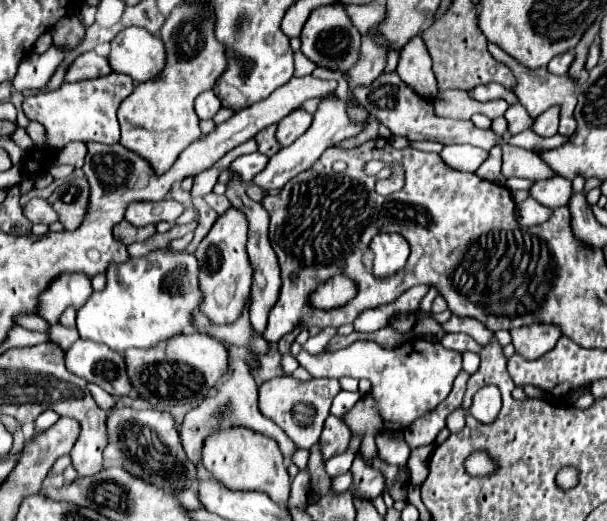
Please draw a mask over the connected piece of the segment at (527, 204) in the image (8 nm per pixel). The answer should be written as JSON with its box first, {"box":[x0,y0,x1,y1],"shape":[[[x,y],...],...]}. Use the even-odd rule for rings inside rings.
{"box":[517,198,553,226],"shape":[[[533,198],[523,200],[517,208],[519,208],[519,218],[517,218],[517,220],[519,220],[519,224],[523,224],[523,226],[543,224],[543,222],[547,222],[549,216],[553,214],[551,208],[547,208],[547,206],[543,206],[543,204],[535,202]]]}

